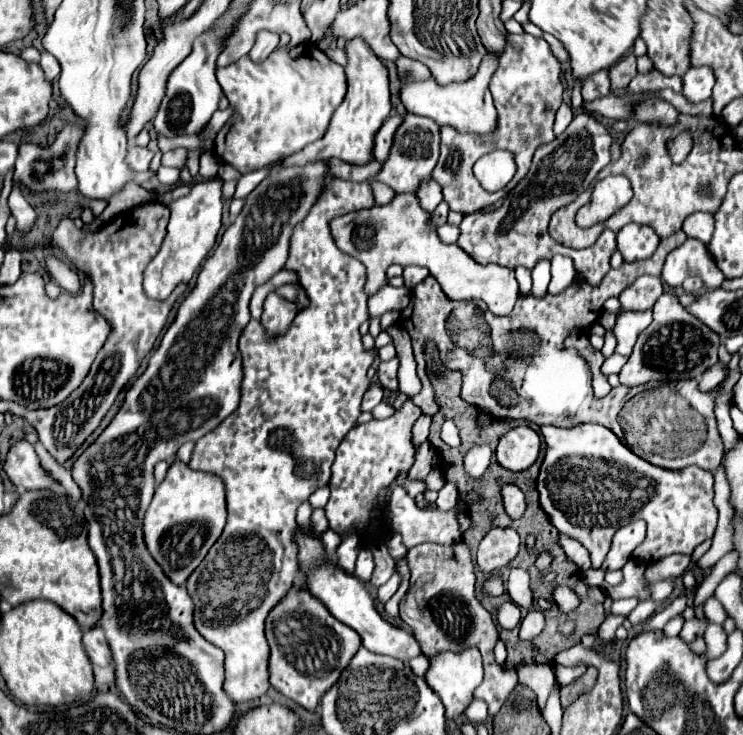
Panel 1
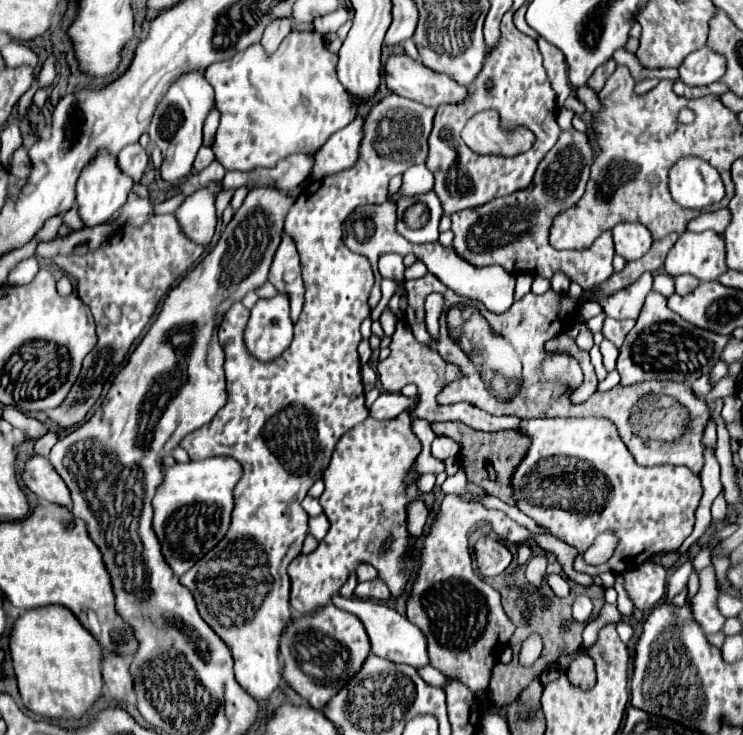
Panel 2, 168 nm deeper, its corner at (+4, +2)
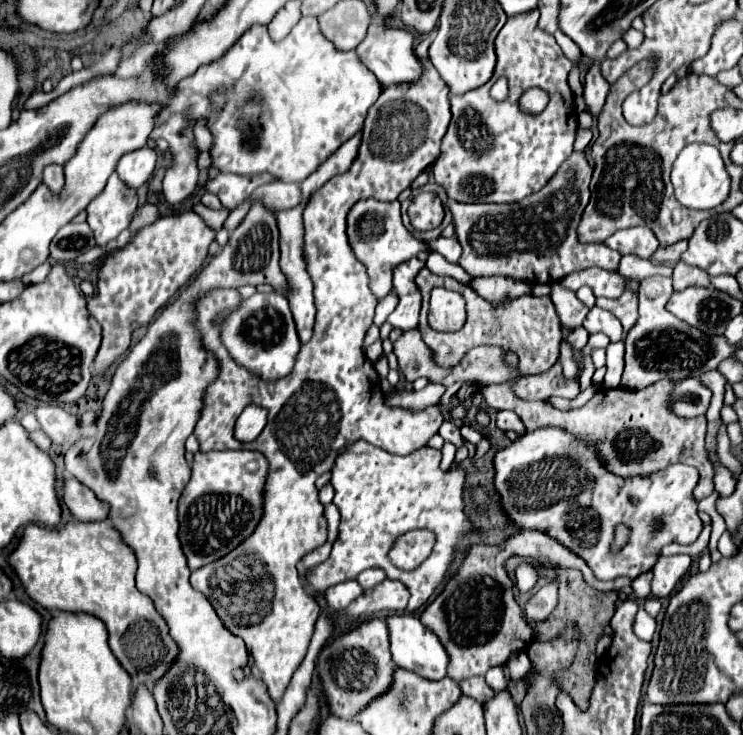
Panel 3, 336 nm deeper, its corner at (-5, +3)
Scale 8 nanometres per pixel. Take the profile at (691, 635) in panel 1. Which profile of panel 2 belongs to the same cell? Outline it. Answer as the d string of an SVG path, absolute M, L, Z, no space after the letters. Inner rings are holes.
M715 566L701 570L701 588L691 600L691 610L695 620L701 624L705 634L715 634L723 628L725 616L717 610L717 586L715 586Z

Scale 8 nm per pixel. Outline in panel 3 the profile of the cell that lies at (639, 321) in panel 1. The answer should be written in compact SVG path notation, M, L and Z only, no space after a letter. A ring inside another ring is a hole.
M624 291L618 299L608 299L608 297L598 297L598 307L614 313L618 321L622 323L624 335L634 327L638 321L638 297Z

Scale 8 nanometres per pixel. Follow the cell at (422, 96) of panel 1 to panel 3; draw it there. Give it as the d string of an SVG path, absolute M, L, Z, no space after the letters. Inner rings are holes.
M373 20L368 27L366 37L362 43L356 47L356 53L360 61L378 77L382 85L392 85L392 83L416 83L424 75L424 65L422 61L414 55L412 49L412 33L396 27L382 27Z

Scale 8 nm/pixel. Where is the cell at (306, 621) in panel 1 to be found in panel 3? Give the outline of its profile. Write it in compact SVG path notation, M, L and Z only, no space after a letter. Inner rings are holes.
M372 617L346 633L338 633L320 649L316 659L316 673L324 691L324 699L332 715L342 719L354 719L358 711L378 693L384 693L390 687L390 677L396 665L388 649L388 629L384 619Z

